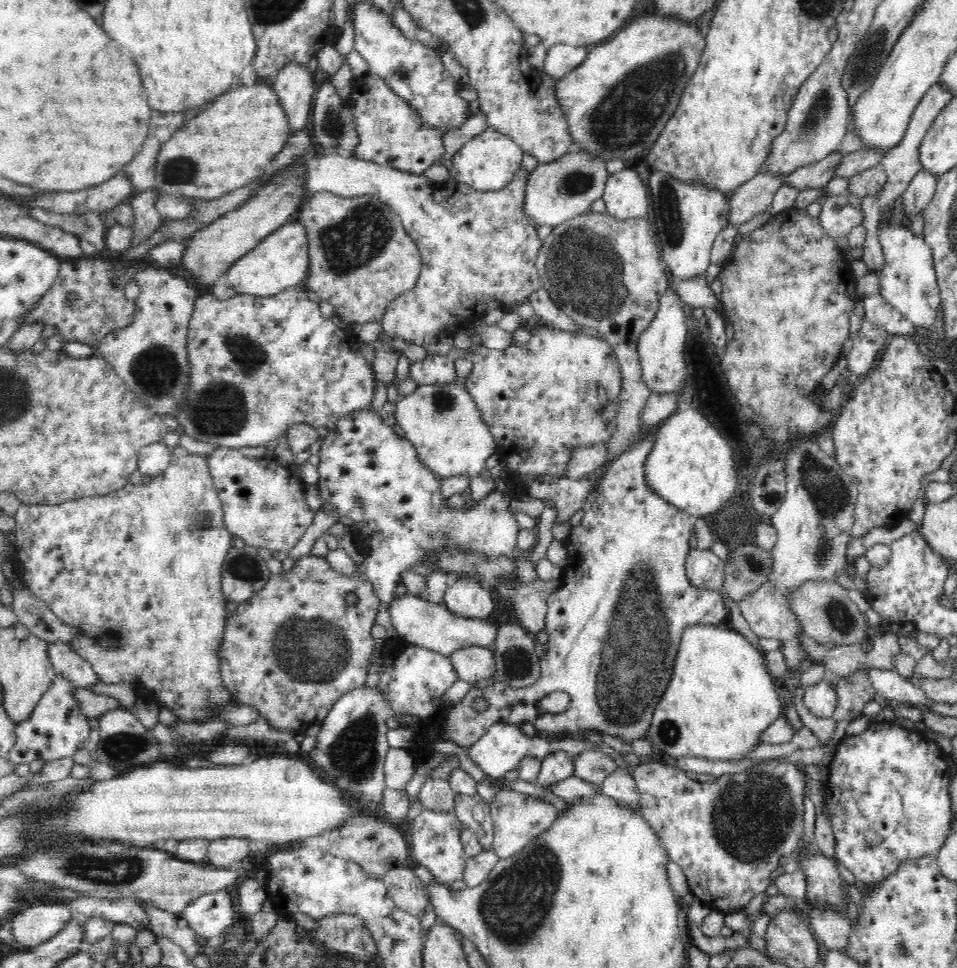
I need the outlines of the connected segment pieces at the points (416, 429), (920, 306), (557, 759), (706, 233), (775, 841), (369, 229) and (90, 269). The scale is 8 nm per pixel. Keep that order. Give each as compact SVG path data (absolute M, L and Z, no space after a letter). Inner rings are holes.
M440 384L440 385L418 385L418 388L396 404L396 422L400 430L404 432L404 439L413 445L417 453L417 460L440 479L452 477L466 477L469 482L468 490L471 492L472 500L484 500L488 494L495 490L495 485L488 479L481 479L480 472L485 466L484 462L493 454L493 447L496 446L495 438L489 433L488 427L481 420L480 411L473 402L473 398L465 392L461 384Z
M886 222L879 225L879 240L884 251L885 264L880 278L880 296L888 302L903 318L918 328L930 328L936 320L940 293L929 247L921 236L915 236L907 223Z
M564 751L551 753L541 761L541 769L537 776L540 786L551 792L561 781L575 776L573 758Z
M665 173L650 174L648 188L652 194L650 223L655 227L659 246L662 246L662 260L666 262L666 268L678 281L699 280L708 270L713 243L726 226L728 197L696 185L681 184Z
M784 759L762 761L756 768L740 774L722 774L712 784L702 784L686 777L680 769L648 761L630 772L638 793L644 820L656 833L668 859L680 865L690 891L706 907L724 915L744 910L760 892L764 892L779 872L779 859L790 858L800 848L803 838L804 798L808 777L801 766Z
M317 192L304 200L295 219L307 227L309 239L306 288L316 292L321 302L328 302L342 321L350 324L380 322L388 306L416 286L421 270L420 254L401 225L400 217L380 198L367 194L344 198L331 192Z
M92 256L64 262L50 290L30 308L30 314L22 324L42 322L44 326L56 326L66 343L83 342L90 346L95 346L109 332L130 326L135 318L136 304L126 298L124 290L111 284L109 270L116 268L114 264Z

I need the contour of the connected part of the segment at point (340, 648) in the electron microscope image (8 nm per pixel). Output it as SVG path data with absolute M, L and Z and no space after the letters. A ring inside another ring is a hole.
M310 554L302 557L294 564L289 573L270 574L267 585L260 592L254 593L250 600L240 602L231 607L227 618L227 628L224 630L222 652L219 654L220 676L223 678L224 685L227 686L227 689L233 694L237 702L253 706L257 713L260 714L260 717L268 719L269 724L277 730L300 734L310 728L311 725L321 724L324 718L328 716L333 704L344 693L350 693L351 690L358 689L366 682L368 666L370 666L368 660L374 656L374 648L376 648L370 630L374 626L374 618L376 618L380 603L374 593L372 583L366 578L350 579L343 574L338 574L324 557ZM350 592L352 592L352 596L356 596L356 603L352 604L351 607L346 604L346 594L350 594Z

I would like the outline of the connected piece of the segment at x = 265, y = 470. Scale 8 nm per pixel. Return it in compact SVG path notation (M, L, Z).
M216 447L212 454L207 456L207 465L214 486L219 494L223 506L223 518L227 529L235 537L242 538L251 547L267 548L270 551L292 550L306 529L314 522L314 511L306 505L302 494L305 485L298 478L294 467L282 467L274 460L262 458L246 458L238 449Z

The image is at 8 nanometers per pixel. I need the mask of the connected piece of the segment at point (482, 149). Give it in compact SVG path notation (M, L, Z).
M486 128L481 134L473 136L452 157L453 166L450 169L452 176L458 182L471 186L479 191L494 191L505 187L520 169L522 149L510 137Z

